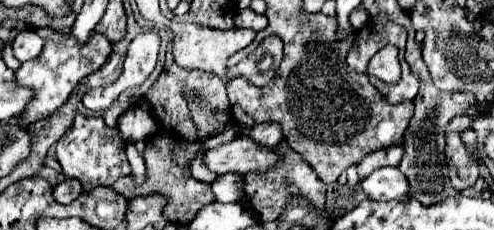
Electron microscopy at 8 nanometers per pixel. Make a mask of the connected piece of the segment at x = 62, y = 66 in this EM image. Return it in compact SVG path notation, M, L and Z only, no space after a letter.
M64 31L64 39L58 41L58 43L52 41L52 39L46 39L40 57L22 63L22 67L16 71L16 81L20 85L32 87L36 91L30 105L20 115L20 125L26 127L26 125L30 125L34 121L46 119L58 107L62 107L68 101L70 93L76 89L76 85L84 77L96 73L96 69L100 69L100 65L104 65L104 61L108 59L108 53L112 53L112 45L110 45L108 37L104 37L104 35L96 33L96 31L90 33L90 37L88 37L88 41L84 45L80 45L76 41L76 37L72 37L70 31Z

